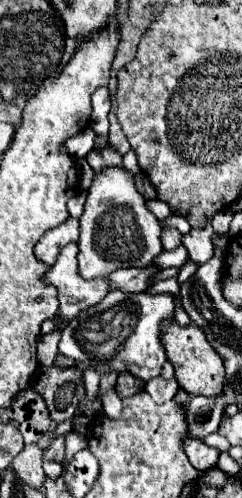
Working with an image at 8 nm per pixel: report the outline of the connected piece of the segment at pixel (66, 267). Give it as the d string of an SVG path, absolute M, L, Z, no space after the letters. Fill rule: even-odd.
M66 244L56 262L44 272L44 282L56 286L60 296L60 308L56 312L58 324L56 330L62 332L62 328L68 324L68 320L74 320L84 308L90 308L98 304L108 294L108 280L96 278L96 280L84 280L78 276L78 244Z

